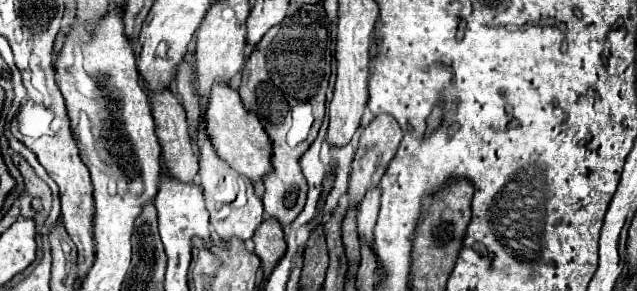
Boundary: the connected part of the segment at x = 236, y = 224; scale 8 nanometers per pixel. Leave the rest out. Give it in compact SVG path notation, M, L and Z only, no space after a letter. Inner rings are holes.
M206 137L204 143L200 143L200 183L204 189L204 199L206 199L206 209L210 211L210 223L220 241L230 241L230 239L250 239L256 231L256 227L264 221L264 211L262 211L262 201L254 195L254 187L246 177L240 177L234 169L228 169L224 161L216 157L216 151L210 145L210 139ZM238 181L244 181L246 185L246 203L232 203L240 191Z

